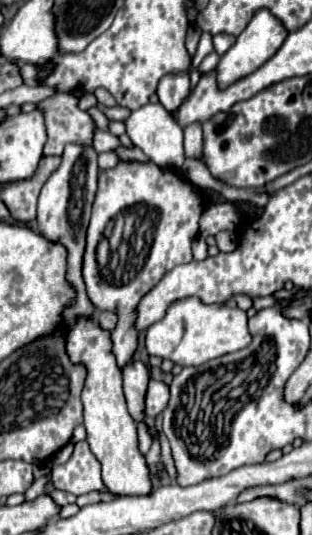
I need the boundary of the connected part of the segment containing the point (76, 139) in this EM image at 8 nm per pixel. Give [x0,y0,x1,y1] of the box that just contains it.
[39,93,95,155]

